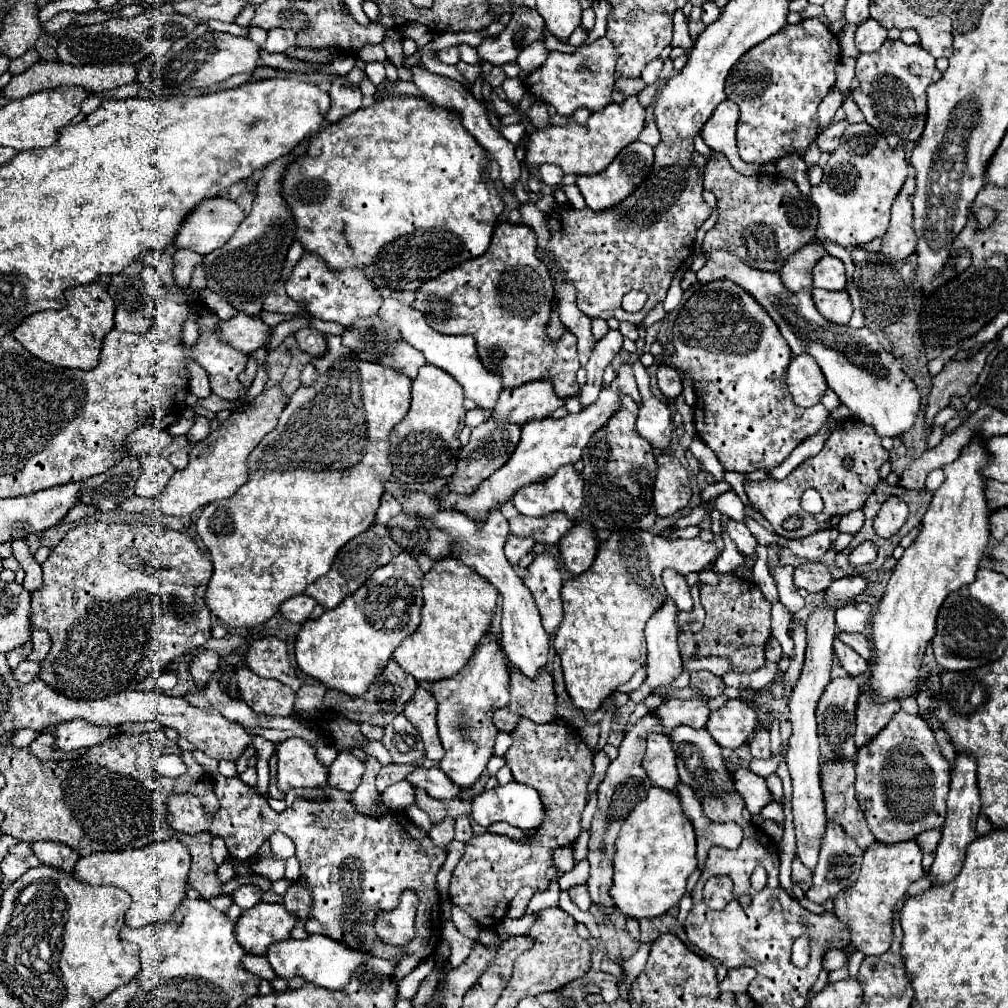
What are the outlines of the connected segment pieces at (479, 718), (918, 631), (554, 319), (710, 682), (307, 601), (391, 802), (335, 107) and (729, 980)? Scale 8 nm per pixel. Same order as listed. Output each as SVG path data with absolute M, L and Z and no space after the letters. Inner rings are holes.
M487 632L459 674L437 680L429 688L429 692L437 700L437 728L441 744L445 748L445 758L439 762L439 768L461 788L473 786L487 768L489 758L493 756L493 746L499 732L493 726L493 712L509 702L509 684L511 678L507 656L497 636L493 632Z
M973 438L973 442L961 452L961 458L957 462L943 468L947 480L941 484L941 488L935 492L931 506L923 518L921 532L917 540L905 550L901 560L897 562L887 588L881 596L881 602L877 606L877 614L871 618L871 642L873 642L873 666L869 672L869 678L863 686L865 692L873 694L873 700L877 704L889 702L889 700L901 700L909 698L917 690L917 680L921 676L921 662L925 648L929 646L931 638L935 636L935 620L941 604L945 598L959 590L961 586L967 586L975 580L977 566L983 558L983 552L989 542L989 508L985 502L985 476L981 476L981 470L985 462L991 462L989 454L985 452L983 444Z
M553 306L553 312L551 312L551 318L549 318L549 324L547 324L547 336L553 340L553 342L557 342L557 340L561 340L561 334L565 334L565 326L561 324L561 320L559 320L559 312L557 312L557 306Z
M701 670L701 672L691 672L691 682L689 682L689 686L697 688L699 692L703 692L703 694L709 696L709 698L717 698L717 696L723 694L723 690L725 690L723 680L721 680L719 676L715 676L715 674L711 674L711 672L705 672L705 670Z
M299 594L299 596L293 596L293 598L285 600L279 610L281 610L281 614L283 614L289 622L303 624L303 622L309 618L309 614L313 612L315 604L317 604L317 602L313 602L313 598L305 596L305 594Z
M401 780L401 782L391 784L381 794L381 798L383 798L383 804L389 810L403 810L403 808L407 808L407 806L411 806L415 802L415 790L407 780Z
M331 82L329 96L331 96L331 108L325 116L325 120L329 124L345 118L347 114L353 114L355 110L359 110L363 106L361 90L347 82Z
M739 966L727 972L725 980L719 984L719 988L723 992L731 992L731 994L739 994L739 992L747 992L749 982L755 978L755 970L747 968L747 966Z

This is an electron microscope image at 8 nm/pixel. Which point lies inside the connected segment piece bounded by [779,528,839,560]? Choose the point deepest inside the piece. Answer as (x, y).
(813, 547)

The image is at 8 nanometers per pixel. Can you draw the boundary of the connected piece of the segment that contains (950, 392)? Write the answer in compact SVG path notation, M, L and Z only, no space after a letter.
M995 342L985 344L983 350L973 354L973 362L971 362L971 358L961 360L961 362L951 360L941 370L941 374L937 374L933 378L933 384L931 384L931 390L929 390L929 396L927 396L925 416L923 416L923 422L925 422L927 428L933 426L933 420L939 414L939 410L943 410L951 404L953 396L963 398L969 392L969 386L977 382L977 378L979 378L983 366L985 366L985 360L987 360L987 356L993 348L995 348Z

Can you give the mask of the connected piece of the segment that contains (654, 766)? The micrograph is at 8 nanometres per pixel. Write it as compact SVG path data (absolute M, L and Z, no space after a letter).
M649 734L641 766L645 768L653 786L663 790L673 790L673 786L679 780L675 762L677 758L671 750L671 740L661 734Z

